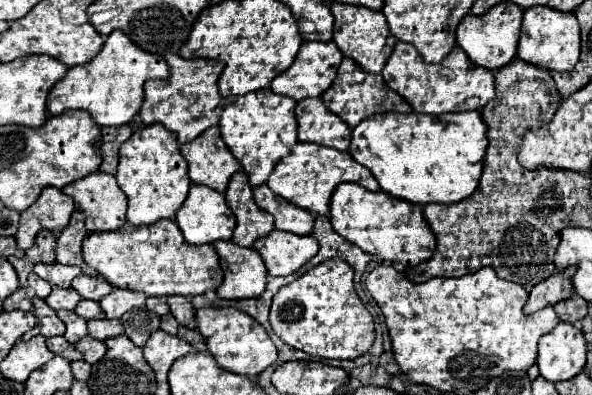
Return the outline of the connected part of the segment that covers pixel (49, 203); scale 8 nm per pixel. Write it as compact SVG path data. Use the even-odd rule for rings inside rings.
M57 187L43 189L39 199L21 213L19 231L17 231L17 247L29 249L33 245L35 235L41 229L49 229L49 231L65 229L73 211L75 211L73 199L61 193L61 189Z

